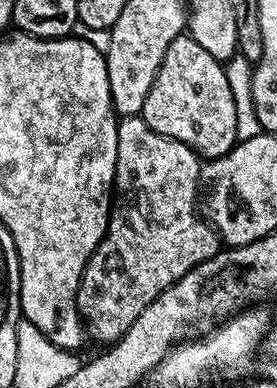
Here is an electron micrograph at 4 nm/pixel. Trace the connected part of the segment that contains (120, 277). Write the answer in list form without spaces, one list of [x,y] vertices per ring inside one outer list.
[[[142,116],[124,117],[119,121],[117,131],[117,167],[115,168],[115,183],[113,186],[113,200],[111,203],[111,215],[107,218],[107,230],[101,239],[101,243],[93,251],[93,255],[87,260],[87,265],[83,268],[83,277],[79,280],[79,290],[75,296],[75,302],[79,308],[79,315],[83,318],[86,332],[95,341],[107,341],[103,343],[114,343],[120,341],[133,327],[133,322],[137,320],[137,315],[157,299],[157,295],[164,293],[177,279],[181,279],[193,267],[197,267],[205,259],[209,259],[213,254],[219,252],[221,248],[220,237],[206,220],[199,218],[199,209],[195,204],[199,201],[199,179],[201,180],[201,158],[198,153],[192,151],[188,145],[181,143],[177,139],[169,139],[165,135],[157,135],[149,123],[143,121]]]

